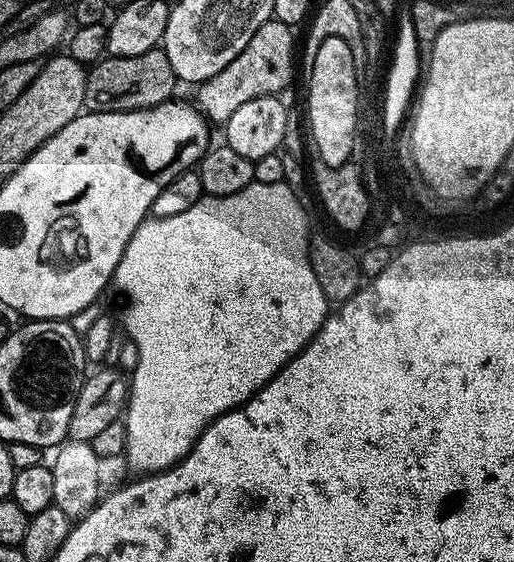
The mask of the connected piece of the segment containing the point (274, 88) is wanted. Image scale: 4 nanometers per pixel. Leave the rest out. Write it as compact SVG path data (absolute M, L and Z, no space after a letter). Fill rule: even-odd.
M270 19L251 35L251 43L211 79L196 86L195 104L205 120L210 123L224 123L242 103L251 99L284 94L284 89L293 81L293 33L290 26L276 19Z

